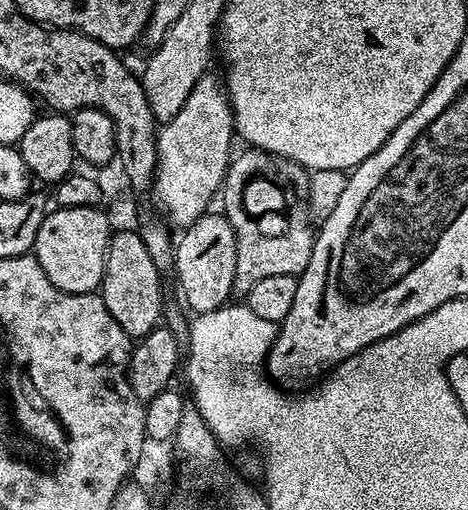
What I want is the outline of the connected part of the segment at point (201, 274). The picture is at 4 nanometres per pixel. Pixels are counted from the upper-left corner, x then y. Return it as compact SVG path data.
M204 214L196 218L192 224L182 229L183 237L178 237L174 245L175 262L173 273L179 279L179 288L187 299L187 304L192 308L192 313L212 312L224 307L232 299L235 292L235 275L237 274L237 236L233 226L227 221L226 215L211 216Z

